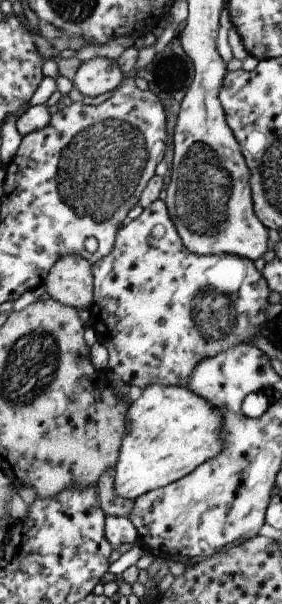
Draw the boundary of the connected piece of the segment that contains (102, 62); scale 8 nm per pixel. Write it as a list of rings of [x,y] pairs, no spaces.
[[[93,57],[83,61],[75,72],[72,86],[77,97],[95,97],[111,92],[125,76],[117,63],[106,57]]]

